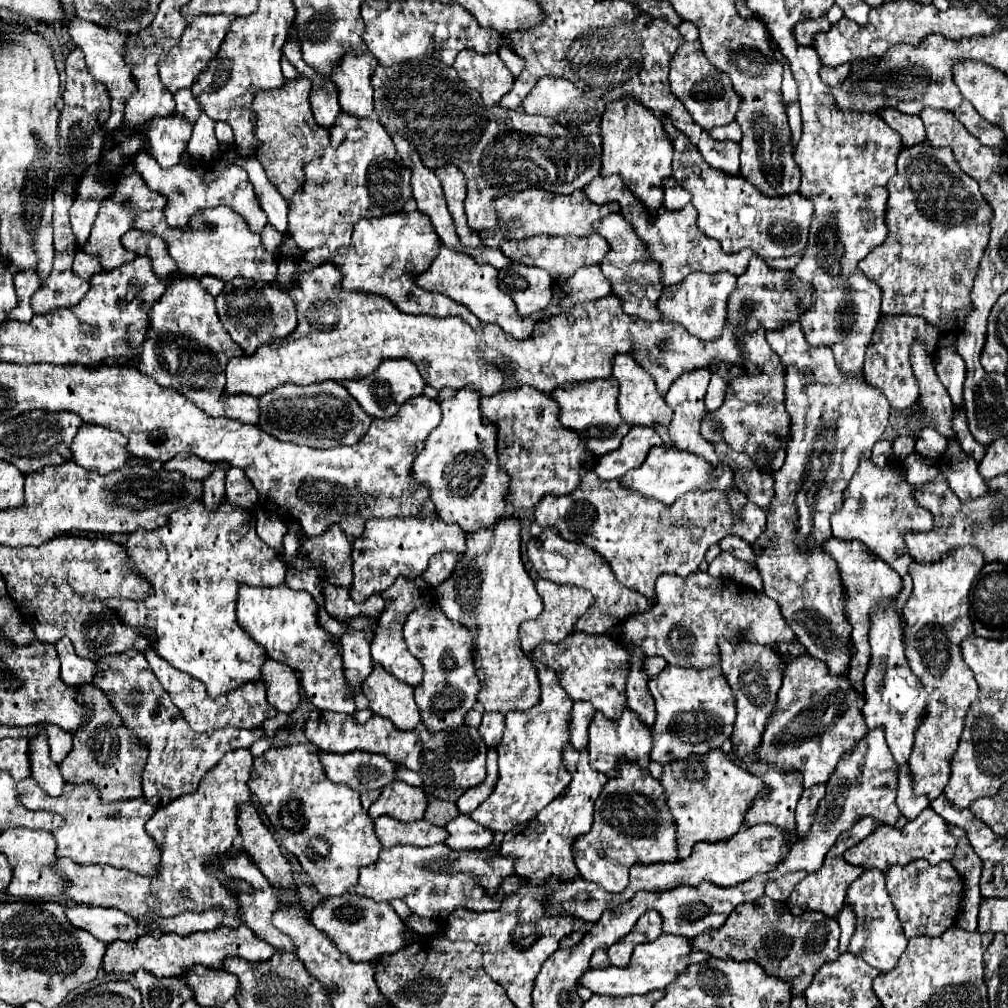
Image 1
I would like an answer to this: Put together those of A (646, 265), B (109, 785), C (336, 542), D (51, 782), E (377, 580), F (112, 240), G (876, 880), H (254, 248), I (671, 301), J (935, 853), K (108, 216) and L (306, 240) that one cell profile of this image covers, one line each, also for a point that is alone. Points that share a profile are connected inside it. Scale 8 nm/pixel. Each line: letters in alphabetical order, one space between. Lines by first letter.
A
B
C
D
E
F K
G
H
I
J
L

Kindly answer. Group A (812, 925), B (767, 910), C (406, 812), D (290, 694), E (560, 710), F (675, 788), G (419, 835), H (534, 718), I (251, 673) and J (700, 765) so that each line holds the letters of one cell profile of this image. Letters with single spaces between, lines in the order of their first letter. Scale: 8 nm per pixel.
A B
C
D
E H
F J
G
I

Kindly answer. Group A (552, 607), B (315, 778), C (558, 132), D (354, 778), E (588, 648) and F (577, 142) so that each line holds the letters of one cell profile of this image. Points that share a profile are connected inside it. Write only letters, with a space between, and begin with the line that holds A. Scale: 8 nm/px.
A
B
C F
D
E

